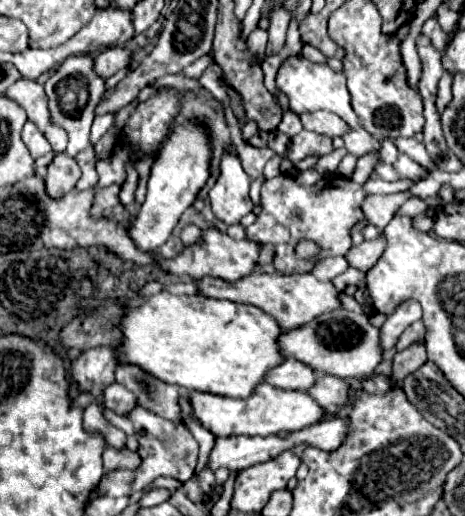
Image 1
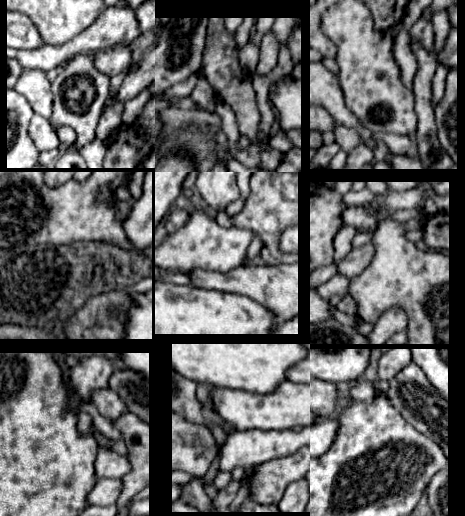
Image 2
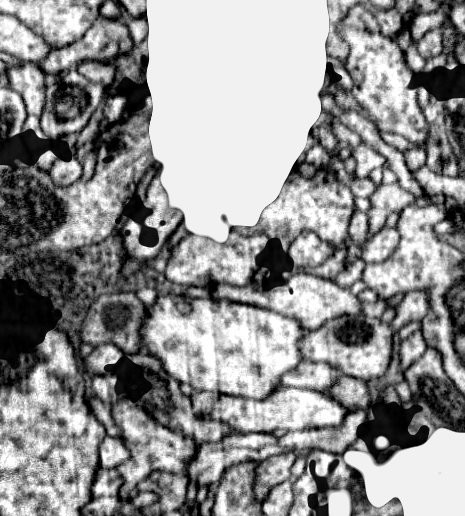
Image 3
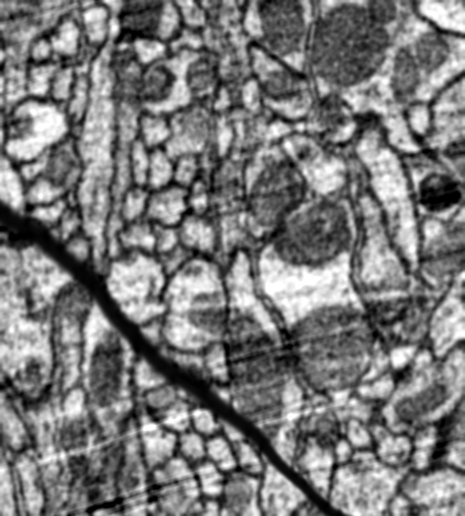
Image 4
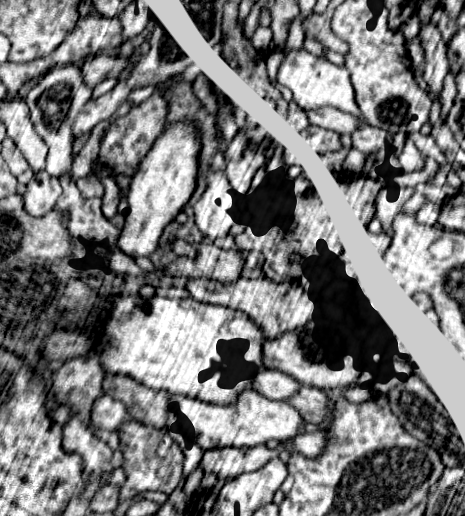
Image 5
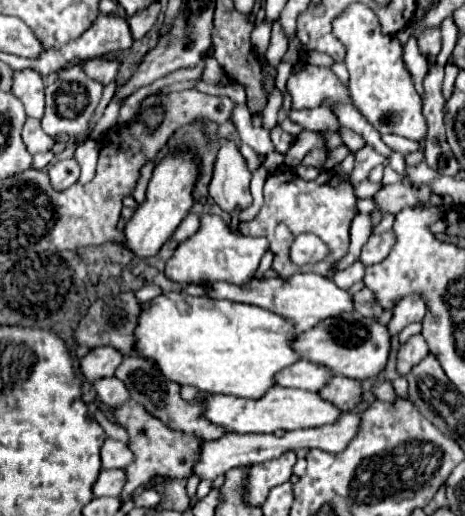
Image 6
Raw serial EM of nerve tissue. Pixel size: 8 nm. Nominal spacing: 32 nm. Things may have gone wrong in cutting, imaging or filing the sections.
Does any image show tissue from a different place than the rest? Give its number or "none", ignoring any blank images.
4

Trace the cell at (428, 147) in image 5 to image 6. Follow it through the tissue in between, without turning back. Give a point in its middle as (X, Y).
(402, 145)

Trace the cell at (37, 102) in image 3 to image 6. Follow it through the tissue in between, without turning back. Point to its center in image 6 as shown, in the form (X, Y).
(28, 86)

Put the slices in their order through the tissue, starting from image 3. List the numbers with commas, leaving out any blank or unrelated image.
3, 6, 2, 1, 5

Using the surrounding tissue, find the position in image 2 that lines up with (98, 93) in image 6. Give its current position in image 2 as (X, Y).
(104, 88)

